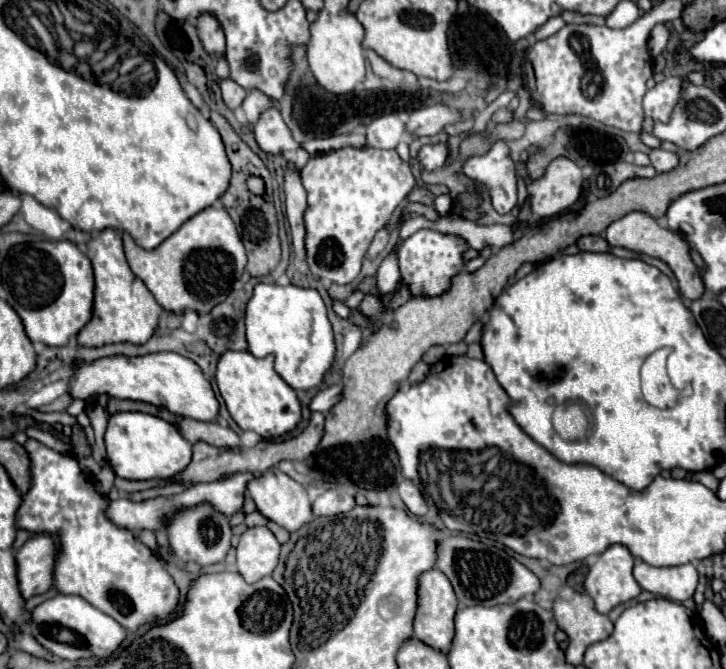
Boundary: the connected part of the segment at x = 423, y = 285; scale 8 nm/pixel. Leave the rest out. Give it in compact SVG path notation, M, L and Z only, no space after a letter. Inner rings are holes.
M418 230L406 238L398 250L402 282L410 286L412 294L438 296L446 292L450 288L450 278L462 270L462 254L466 248L466 242L456 236L446 236L434 230Z

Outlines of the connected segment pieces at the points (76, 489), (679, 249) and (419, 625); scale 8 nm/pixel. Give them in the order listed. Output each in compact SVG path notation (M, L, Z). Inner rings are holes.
M32 438L24 444L24 450L28 450L28 458L32 458L32 486L28 494L22 496L22 504L16 514L16 528L28 530L32 536L48 534L56 542L56 562L52 568L54 588L62 594L82 596L92 606L120 622L126 630L136 630L144 622L164 620L178 604L178 588L172 576L162 568L162 560L152 554L152 550L144 546L132 530L124 530L108 518L106 496L96 490L94 478L80 468L72 454L62 454Z
M630 212L624 218L612 222L604 230L604 238L610 246L628 248L632 252L646 254L646 256L652 256L652 258L658 258L658 260L666 262L670 266L670 270L674 272L676 280L678 280L680 296L686 298L686 300L698 300L704 294L704 284L702 284L702 278L700 278L700 272L698 272L696 264L692 262L692 258L688 254L688 242L682 236L680 238L678 236L680 236L678 232L672 232L668 228L658 226L658 222L644 212Z
M436 568L426 570L418 582L418 608L414 616L414 636L436 650L448 652L452 636L454 636L456 608L458 608L458 600L452 586L448 586L448 578L444 578L444 574L440 574L440 570Z

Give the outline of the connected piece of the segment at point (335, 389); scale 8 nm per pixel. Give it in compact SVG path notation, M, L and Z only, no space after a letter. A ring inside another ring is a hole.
M334 384L334 386L328 386L328 388L322 388L314 398L312 402L308 404L310 412L322 412L326 414L342 396L342 386L340 384Z

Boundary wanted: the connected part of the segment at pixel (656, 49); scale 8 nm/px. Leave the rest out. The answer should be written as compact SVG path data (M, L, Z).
M658 24L658 26L652 30L650 40L648 40L648 48L650 48L652 56L660 56L660 54L662 54L662 50L664 50L664 46L666 46L666 42L668 42L668 36L670 36L670 32L668 32L668 28L666 28L664 24Z

